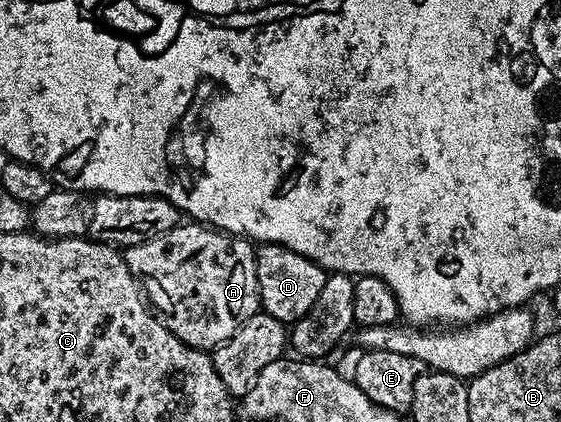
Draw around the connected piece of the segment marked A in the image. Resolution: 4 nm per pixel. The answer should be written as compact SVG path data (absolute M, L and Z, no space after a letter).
M181 223L146 243L127 246L123 255L128 270L136 276L151 308L164 316L163 322L168 332L195 349L215 349L230 339L243 321L250 319L260 309L256 250L249 238L213 229L203 223Z

